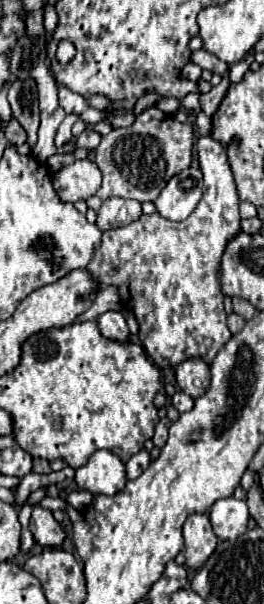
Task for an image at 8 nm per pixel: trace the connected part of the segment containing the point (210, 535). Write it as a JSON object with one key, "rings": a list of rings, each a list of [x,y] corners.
{"rings":[[[191,513],[183,525],[185,565],[199,569],[217,547],[217,535],[211,529],[207,513]]]}

